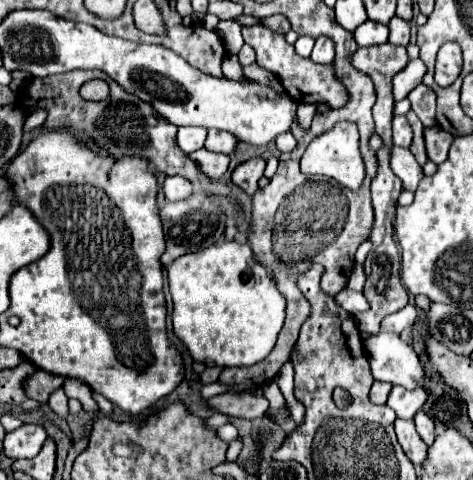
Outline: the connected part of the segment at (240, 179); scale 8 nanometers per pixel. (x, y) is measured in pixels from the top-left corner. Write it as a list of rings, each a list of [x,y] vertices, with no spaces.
[[[252,158],[248,162],[242,162],[236,166],[236,170],[232,172],[232,182],[242,188],[246,194],[254,194],[258,190],[258,180],[264,172],[264,158]]]

